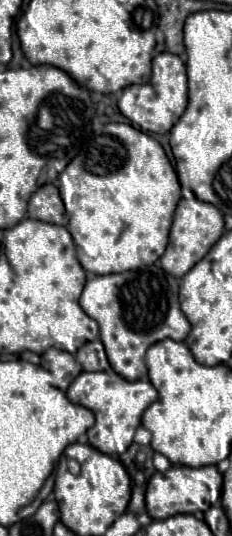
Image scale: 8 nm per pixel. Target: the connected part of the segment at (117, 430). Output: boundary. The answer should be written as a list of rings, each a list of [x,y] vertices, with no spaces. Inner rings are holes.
[[[83,371],[67,389],[67,397],[95,413],[95,425],[87,431],[89,443],[107,455],[121,455],[133,443],[135,429],[141,425],[143,411],[157,399],[157,389],[149,381],[115,379],[105,371]]]

